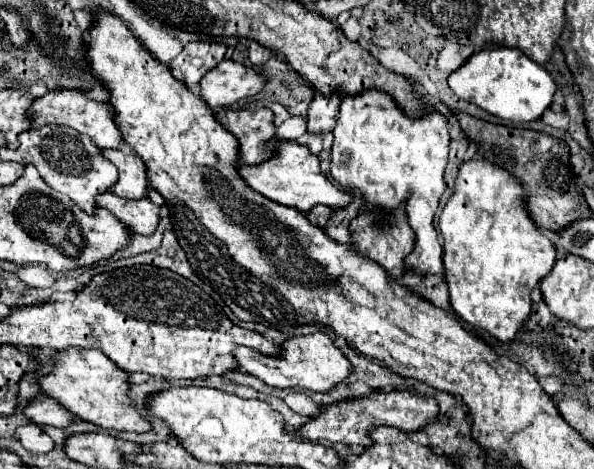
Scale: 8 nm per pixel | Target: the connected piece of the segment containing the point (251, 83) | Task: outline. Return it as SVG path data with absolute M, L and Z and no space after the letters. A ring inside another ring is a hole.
M223 59L207 77L199 81L201 97L211 109L229 107L247 95L257 95L265 85L265 75L255 73L237 61Z

